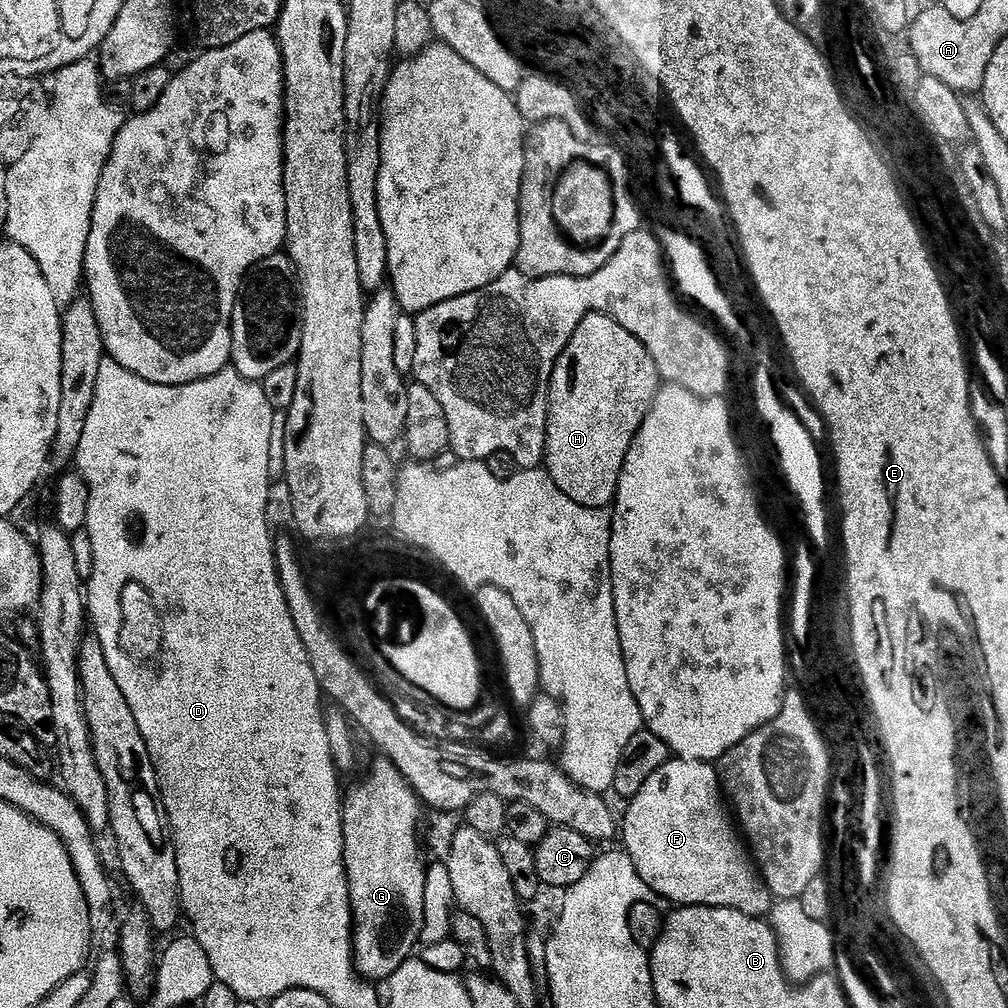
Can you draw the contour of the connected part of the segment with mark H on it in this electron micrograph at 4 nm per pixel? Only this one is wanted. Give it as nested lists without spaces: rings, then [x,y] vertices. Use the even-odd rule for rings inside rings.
[[[592,312],[578,322],[578,330],[574,330],[566,350],[562,350],[556,360],[548,387],[548,429],[543,463],[554,484],[572,502],[587,509],[600,509],[608,508],[615,501],[626,454],[661,387],[660,371],[654,358],[650,358],[646,346],[642,346],[626,326],[618,326],[614,318],[600,312]]]

